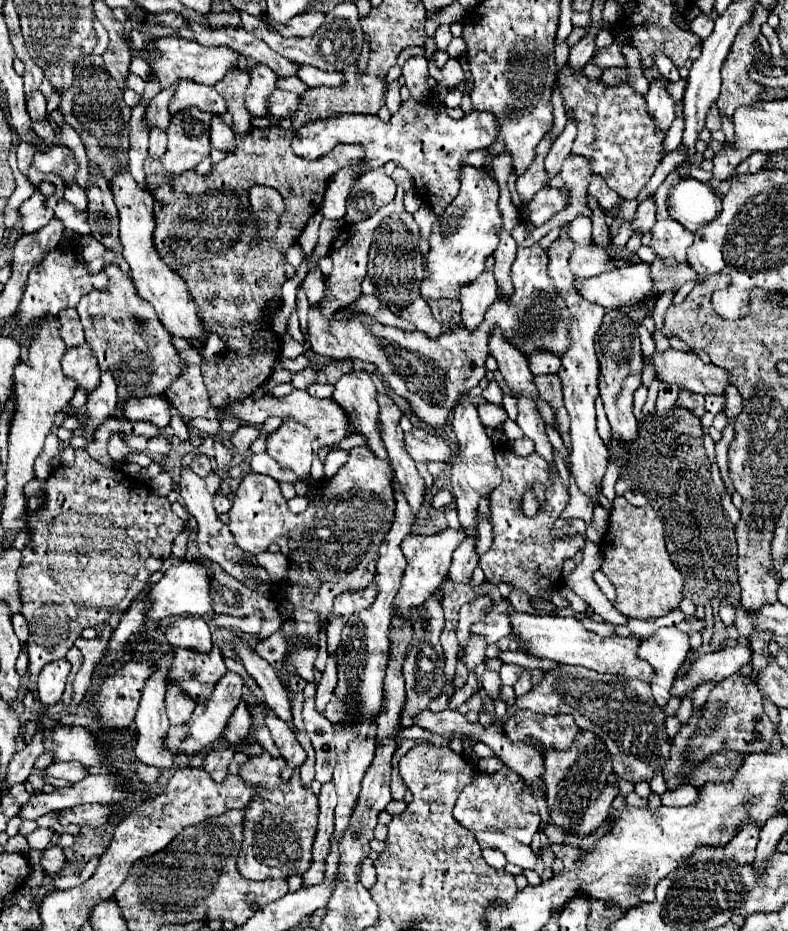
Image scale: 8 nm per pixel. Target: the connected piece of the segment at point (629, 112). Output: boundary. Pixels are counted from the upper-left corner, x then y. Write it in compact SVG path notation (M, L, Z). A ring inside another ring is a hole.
M568 63L558 71L558 85L566 117L574 119L578 127L570 153L588 157L592 173L600 175L622 199L636 199L668 153L664 133L656 129L646 109L646 99L628 83L608 87L602 79L590 81L584 71L570 71Z

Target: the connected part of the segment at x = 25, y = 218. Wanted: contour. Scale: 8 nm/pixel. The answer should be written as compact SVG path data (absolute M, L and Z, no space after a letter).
M34 165L30 167L30 177L28 177L34 185L38 185L40 181L52 181L56 185L56 193L52 197L44 197L40 191L36 191L30 199L26 199L18 213L20 213L20 219L22 219L22 233L28 235L28 233L36 233L38 229L42 229L44 225L50 223L50 219L54 219L54 207L56 203L62 199L62 193L64 193L64 188L66 183L60 175L56 173L40 173Z

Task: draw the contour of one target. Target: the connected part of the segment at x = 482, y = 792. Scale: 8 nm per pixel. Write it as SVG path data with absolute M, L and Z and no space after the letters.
M502 767L496 773L484 773L484 771L478 769L476 781L472 781L472 785L466 785L464 791L460 793L460 797L454 805L454 817L456 817L456 821L460 821L462 827L466 827L470 831L486 831L486 829L496 827L496 829L516 837L522 845L530 845L534 833L540 829L540 813L538 813L538 805L536 805L536 799L532 795L532 789L524 783L524 779L518 773L514 773L508 767Z

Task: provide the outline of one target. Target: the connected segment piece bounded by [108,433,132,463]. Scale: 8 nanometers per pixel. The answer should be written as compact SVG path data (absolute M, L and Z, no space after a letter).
M114 433L114 435L110 437L110 441L108 441L108 455L118 463L118 461L122 461L128 453L132 453L130 447L120 439L118 433Z

